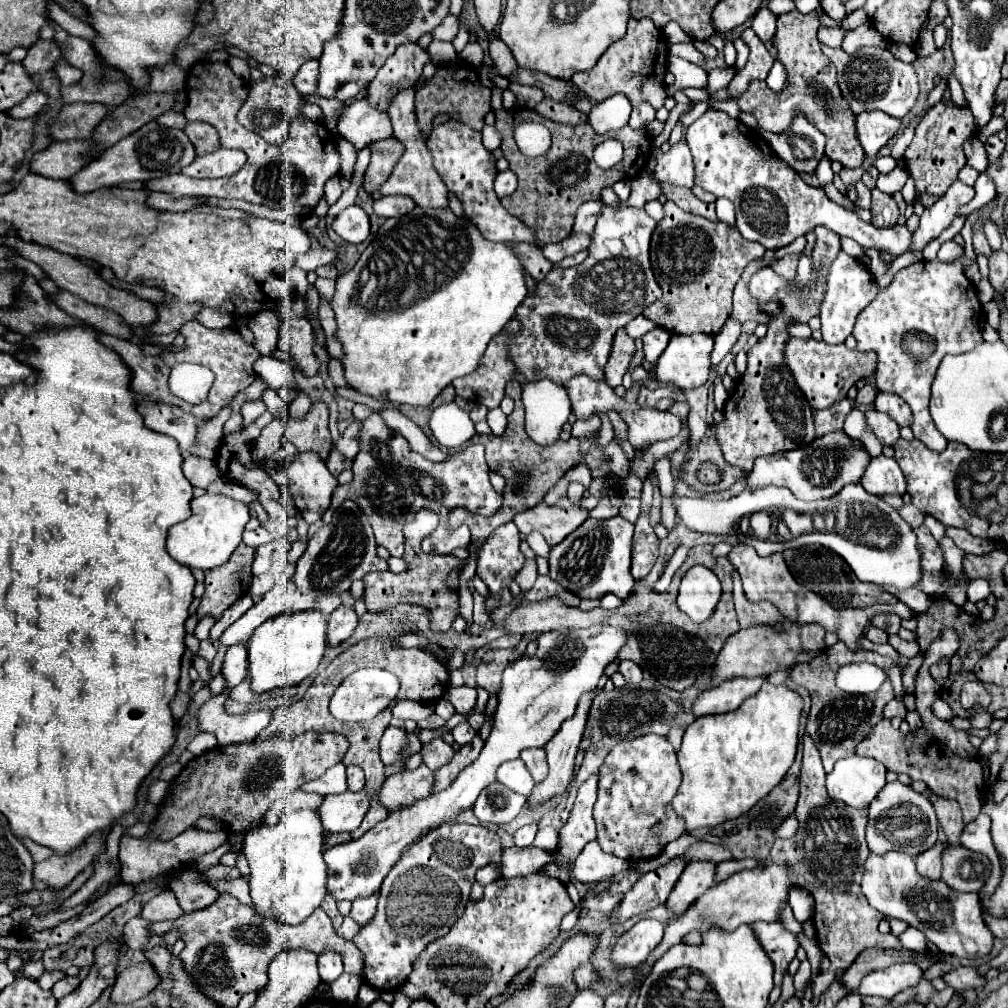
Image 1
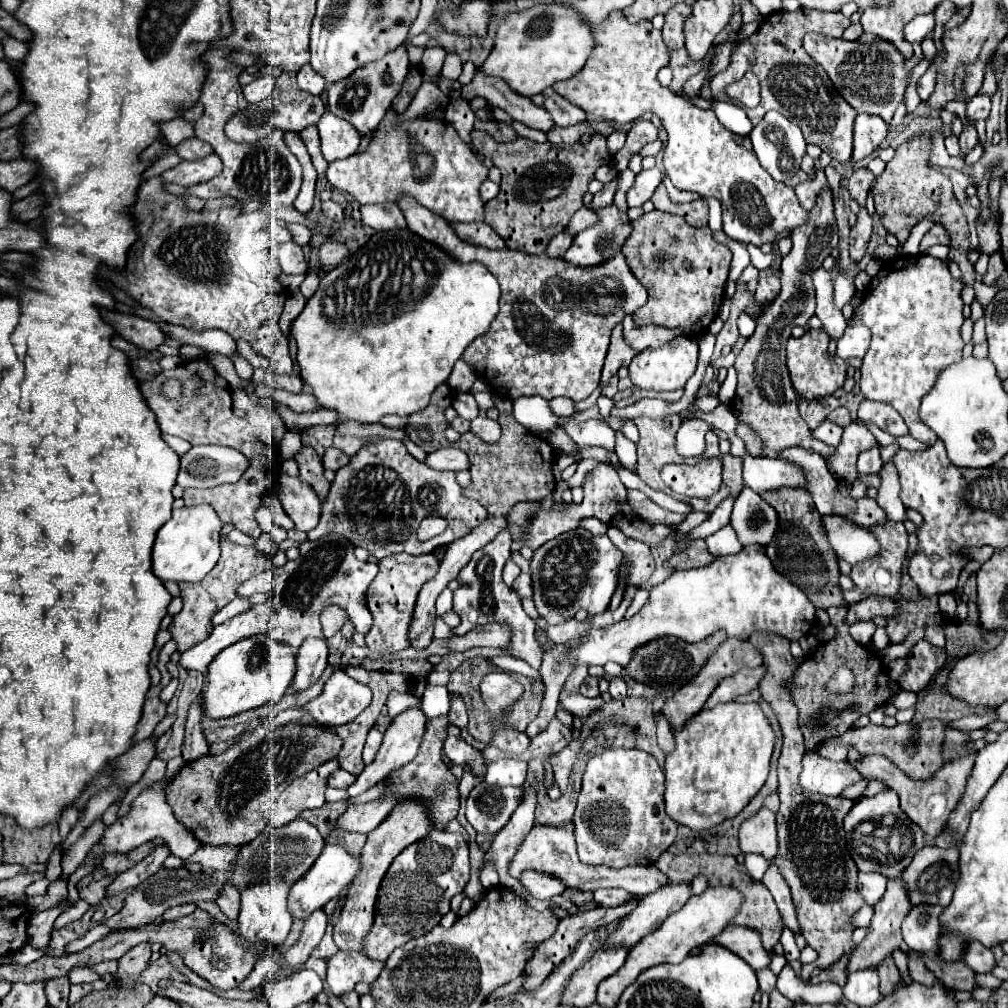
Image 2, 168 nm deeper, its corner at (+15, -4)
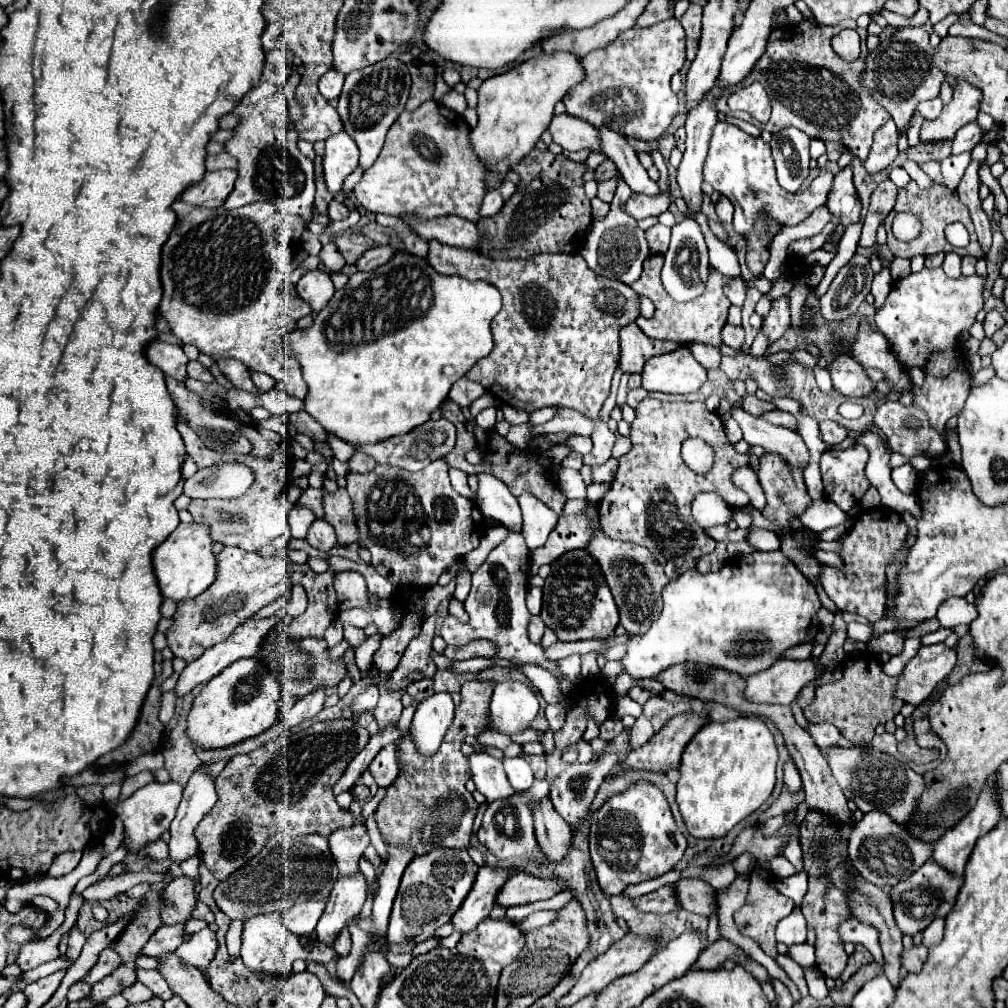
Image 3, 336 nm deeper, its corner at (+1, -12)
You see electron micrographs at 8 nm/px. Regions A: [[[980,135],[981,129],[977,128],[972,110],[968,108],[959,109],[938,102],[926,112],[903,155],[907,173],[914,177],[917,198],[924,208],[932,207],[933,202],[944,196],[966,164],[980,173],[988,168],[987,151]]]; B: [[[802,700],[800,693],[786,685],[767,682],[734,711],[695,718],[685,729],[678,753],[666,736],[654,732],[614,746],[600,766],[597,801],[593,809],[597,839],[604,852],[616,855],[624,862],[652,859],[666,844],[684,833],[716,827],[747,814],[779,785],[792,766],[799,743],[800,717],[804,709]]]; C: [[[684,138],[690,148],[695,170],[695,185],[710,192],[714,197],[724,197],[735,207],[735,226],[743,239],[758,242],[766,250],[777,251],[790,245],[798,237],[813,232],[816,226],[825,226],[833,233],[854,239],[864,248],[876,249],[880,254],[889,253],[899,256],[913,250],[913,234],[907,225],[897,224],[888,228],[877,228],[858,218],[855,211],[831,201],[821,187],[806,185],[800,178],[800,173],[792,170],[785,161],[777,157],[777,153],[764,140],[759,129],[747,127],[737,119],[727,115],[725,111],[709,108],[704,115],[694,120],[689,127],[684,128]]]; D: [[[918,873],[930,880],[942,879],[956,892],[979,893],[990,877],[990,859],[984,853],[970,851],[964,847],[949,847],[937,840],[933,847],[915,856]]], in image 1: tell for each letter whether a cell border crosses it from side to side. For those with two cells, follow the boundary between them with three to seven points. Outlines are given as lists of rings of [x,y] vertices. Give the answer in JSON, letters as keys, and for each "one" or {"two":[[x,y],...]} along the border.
{"A":{"two":[[979,137],[972,137],[963,144],[962,148],[967,163]]},"B":{"two":[[677,753],[681,778],[670,806],[683,822],[685,832]]},"C":"one","D":{"two":[[947,846],[941,857],[941,878]]}}

